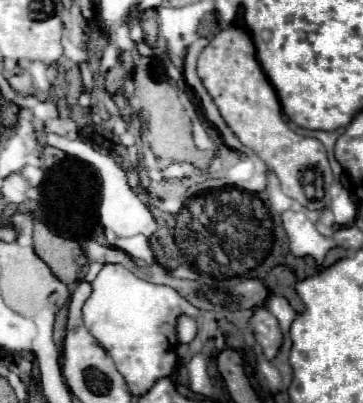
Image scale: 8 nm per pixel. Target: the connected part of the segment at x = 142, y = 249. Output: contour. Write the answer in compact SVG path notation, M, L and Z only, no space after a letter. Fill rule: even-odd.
M107 230L107 242L109 242L109 246L123 250L131 258L145 260L147 264L155 262L155 256L153 256L153 250L151 250L151 244L149 244L147 236L137 234L137 236L131 236L131 238L119 238L119 236L115 236L113 232Z

